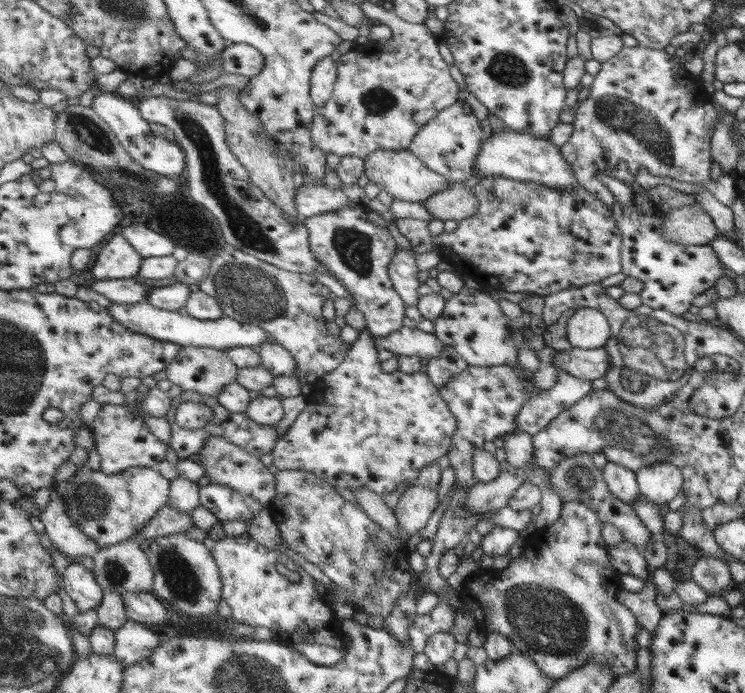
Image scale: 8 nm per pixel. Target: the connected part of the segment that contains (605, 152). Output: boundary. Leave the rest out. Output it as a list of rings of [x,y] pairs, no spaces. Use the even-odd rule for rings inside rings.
[[[624,46],[622,51],[616,54],[616,57],[610,58],[610,60],[601,64],[600,71],[595,75],[590,87],[590,95],[583,102],[577,104],[578,110],[576,110],[573,134],[566,144],[559,147],[562,158],[565,158],[565,161],[573,170],[578,184],[594,196],[596,196],[596,168],[598,168],[599,172],[602,172],[604,169],[618,169],[621,165],[626,167],[630,174],[634,176],[644,168],[644,170],[648,170],[654,176],[668,176],[668,178],[674,178],[674,180],[680,180],[680,182],[703,185],[704,182],[711,178],[711,164],[713,163],[711,159],[711,138],[717,125],[717,113],[714,106],[712,106],[712,101],[712,96],[704,90],[700,78],[692,76],[685,69],[683,62],[675,60],[665,50],[654,50],[640,46],[627,48]]]

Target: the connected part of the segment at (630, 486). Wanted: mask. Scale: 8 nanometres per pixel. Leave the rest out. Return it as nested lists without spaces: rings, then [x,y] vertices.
[[[607,463],[601,470],[602,478],[612,496],[616,496],[618,500],[630,506],[640,500],[638,482],[636,482],[635,474],[632,474],[630,470],[614,463]]]

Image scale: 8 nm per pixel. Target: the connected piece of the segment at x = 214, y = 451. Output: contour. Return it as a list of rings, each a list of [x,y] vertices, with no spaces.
[[[223,436],[209,438],[204,451],[200,454],[200,463],[206,468],[206,478],[210,479],[210,483],[228,484],[232,490],[256,498],[262,507],[270,507],[278,497],[277,478],[272,474],[272,470],[258,456],[234,445]]]

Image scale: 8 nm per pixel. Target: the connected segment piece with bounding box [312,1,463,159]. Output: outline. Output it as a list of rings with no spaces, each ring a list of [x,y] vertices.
[[[367,1],[361,6],[368,17],[390,26],[394,36],[382,44],[381,54],[363,54],[352,50],[338,60],[339,81],[335,96],[326,107],[316,108],[312,134],[315,143],[327,153],[366,159],[377,150],[409,149],[423,126],[428,125],[444,110],[455,106],[463,97],[463,90],[452,74],[453,66],[440,54],[441,36],[434,35],[426,24],[416,24],[400,18],[395,10],[386,10],[381,2],[374,4]]]

